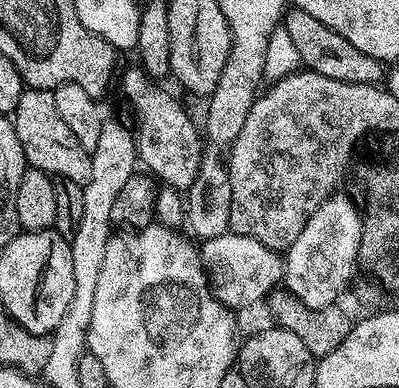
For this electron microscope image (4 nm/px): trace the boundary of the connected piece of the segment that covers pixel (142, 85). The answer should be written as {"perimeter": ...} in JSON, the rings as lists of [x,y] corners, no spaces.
{"perimeter":[[[133,65],[125,71],[121,83],[125,86],[125,95],[133,106],[133,115],[137,118],[135,129],[135,150],[140,166],[145,166],[150,176],[158,175],[164,186],[185,193],[199,172],[203,156],[203,141],[199,136],[199,127],[193,124],[191,116],[185,112],[180,101],[164,91],[164,86],[156,85],[140,66]]]}

